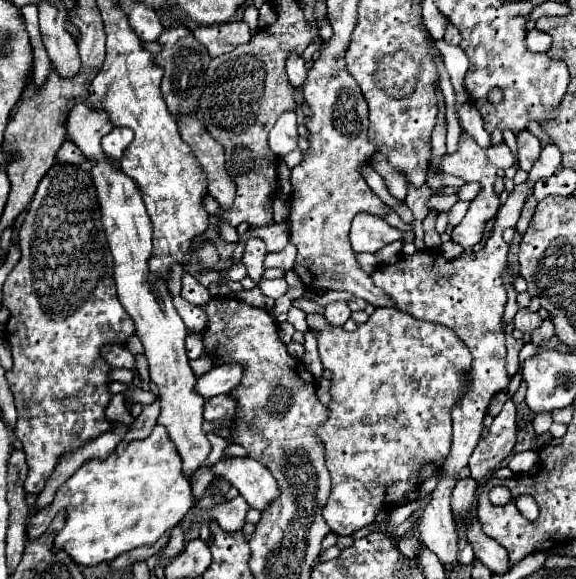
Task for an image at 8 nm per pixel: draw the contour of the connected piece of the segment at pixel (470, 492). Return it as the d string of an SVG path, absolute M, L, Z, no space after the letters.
M459 479L451 493L451 511L459 525L465 525L465 517L469 517L469 509L475 501L477 483L473 479Z

